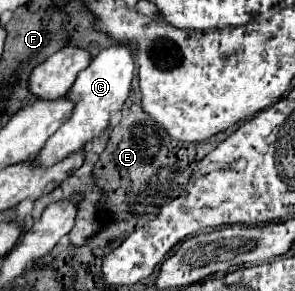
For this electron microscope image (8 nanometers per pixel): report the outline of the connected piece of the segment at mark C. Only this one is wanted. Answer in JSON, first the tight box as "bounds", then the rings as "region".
{"bounds":[35,43,135,167],"region":[[[119,43],[119,45],[111,45],[111,47],[103,49],[91,61],[91,65],[79,73],[75,85],[67,93],[75,101],[75,109],[73,109],[71,119],[57,129],[57,133],[45,143],[41,153],[35,157],[35,161],[41,163],[43,167],[49,167],[49,165],[61,161],[63,157],[79,151],[95,137],[99,137],[107,129],[113,111],[119,111],[121,105],[125,103],[125,99],[129,95],[131,81],[133,81],[133,71],[135,71],[133,51],[129,49],[127,43]]]}

